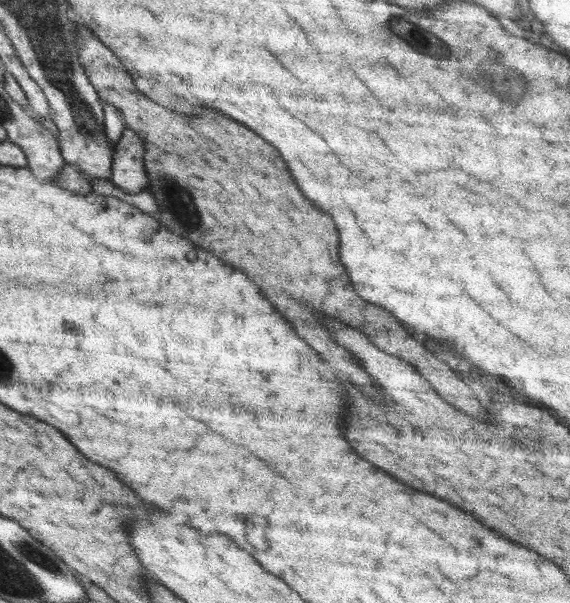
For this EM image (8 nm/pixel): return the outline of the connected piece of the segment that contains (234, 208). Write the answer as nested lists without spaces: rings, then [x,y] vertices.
[[[81,21],[76,25],[76,42],[78,60],[99,98],[122,112],[127,128],[140,134],[144,142],[144,168],[148,178],[144,190],[154,194],[162,226],[242,270],[308,346],[320,354],[328,354],[328,364],[344,372],[350,382],[374,400],[378,400],[374,384],[366,378],[362,366],[358,366],[358,358],[350,358],[350,354],[330,338],[326,326],[318,322],[318,314],[362,331],[380,350],[414,364],[448,404],[474,418],[488,416],[456,372],[434,358],[432,345],[416,341],[391,312],[358,296],[338,258],[338,232],[334,222],[328,214],[302,198],[274,146],[240,122],[210,108],[198,110],[196,118],[186,118],[140,94],[116,55],[98,37],[92,36],[91,29]]]

